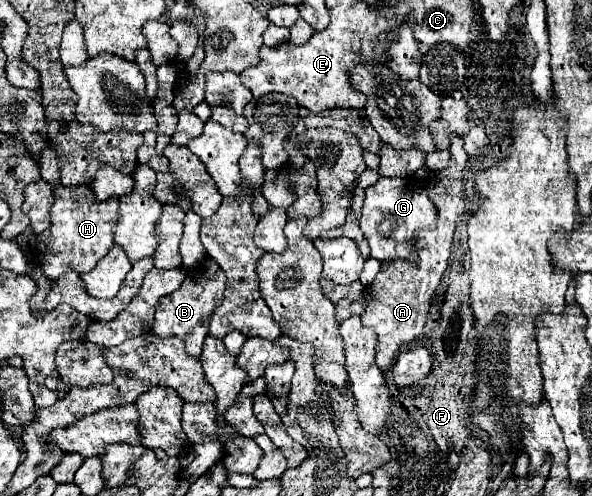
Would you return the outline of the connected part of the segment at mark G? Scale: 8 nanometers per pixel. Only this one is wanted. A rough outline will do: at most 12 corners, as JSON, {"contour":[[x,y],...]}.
{"contour":[[379,177],[365,189],[371,257],[417,263],[415,235],[435,229],[423,187]]}

